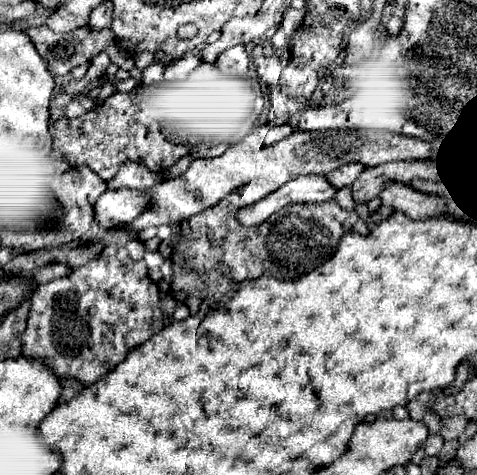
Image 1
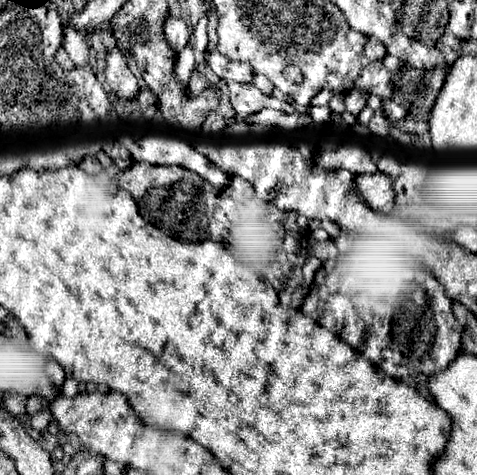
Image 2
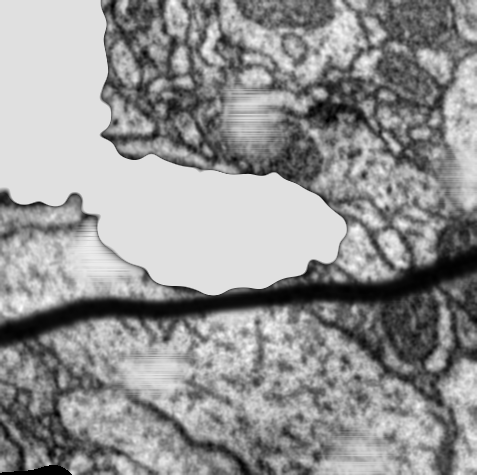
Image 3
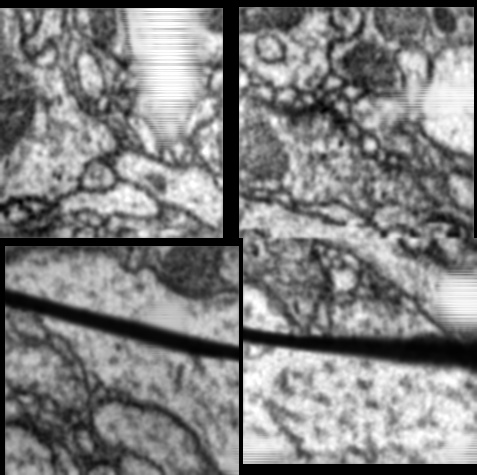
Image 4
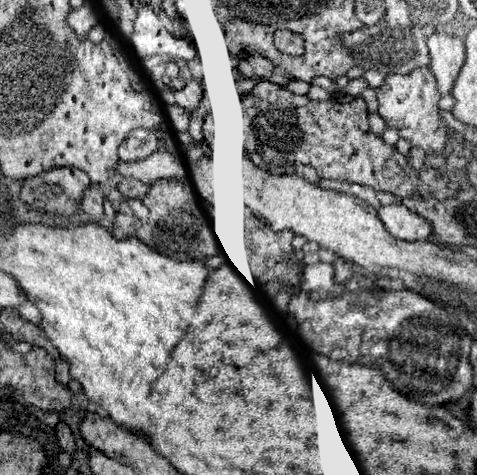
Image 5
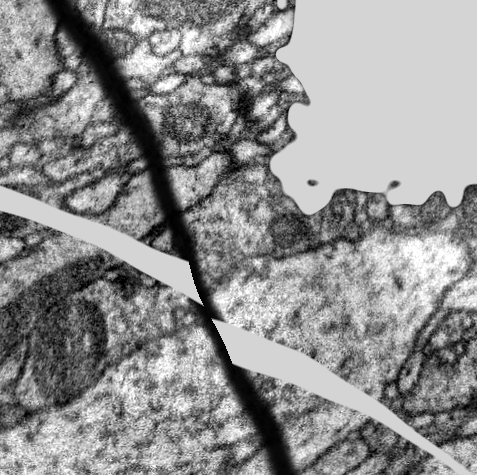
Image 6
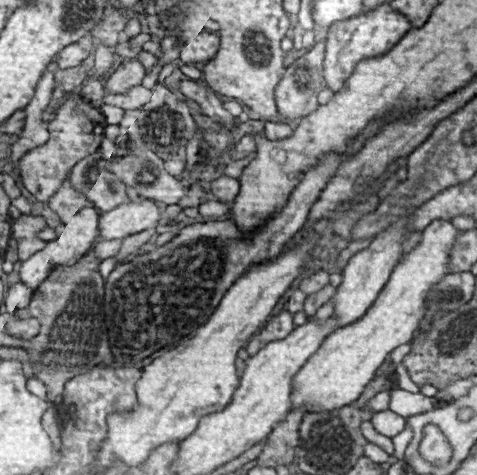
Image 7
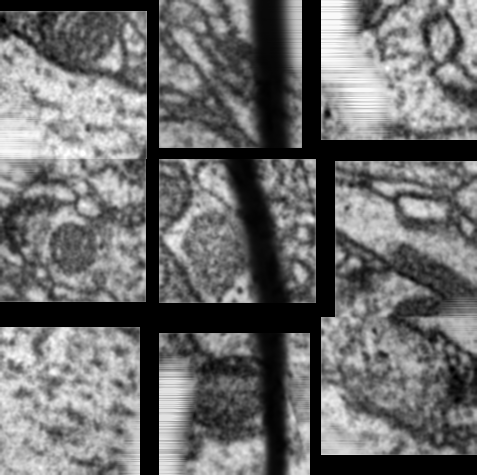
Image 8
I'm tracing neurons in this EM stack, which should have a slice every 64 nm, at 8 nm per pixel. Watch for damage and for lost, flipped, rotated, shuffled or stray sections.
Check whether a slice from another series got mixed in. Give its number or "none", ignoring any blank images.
7

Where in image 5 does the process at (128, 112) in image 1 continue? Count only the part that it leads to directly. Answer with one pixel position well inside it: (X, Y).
(288, 130)

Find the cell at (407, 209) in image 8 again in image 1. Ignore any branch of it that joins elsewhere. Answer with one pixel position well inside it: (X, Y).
(114, 209)

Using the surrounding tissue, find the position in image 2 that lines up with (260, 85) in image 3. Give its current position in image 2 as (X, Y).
(258, 105)

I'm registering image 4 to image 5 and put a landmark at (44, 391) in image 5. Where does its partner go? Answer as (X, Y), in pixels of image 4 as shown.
(60, 384)

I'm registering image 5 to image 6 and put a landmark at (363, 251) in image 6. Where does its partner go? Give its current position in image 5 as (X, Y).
(109, 253)

